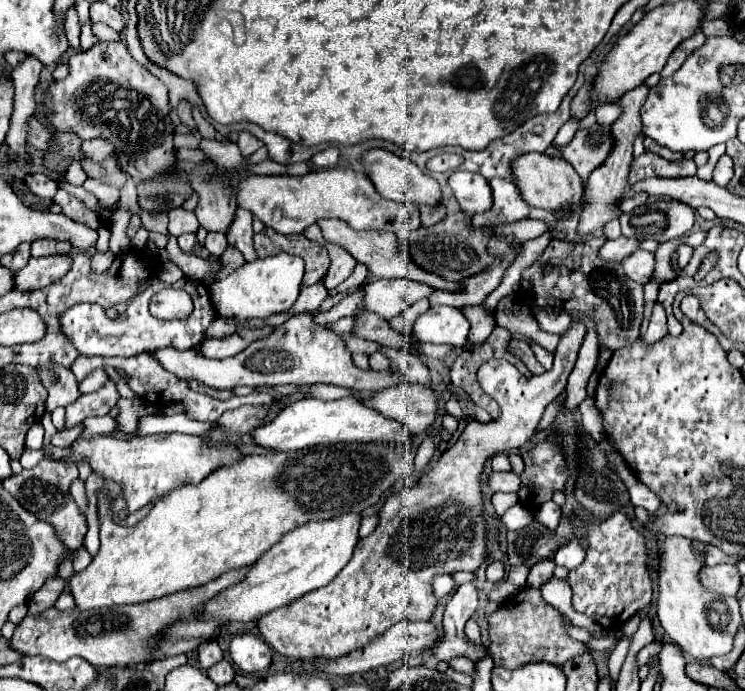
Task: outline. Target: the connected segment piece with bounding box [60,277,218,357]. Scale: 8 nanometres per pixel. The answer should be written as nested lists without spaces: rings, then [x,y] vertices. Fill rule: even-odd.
[[[182,277],[180,281],[168,285],[164,281],[156,281],[154,285],[146,287],[140,291],[126,307],[124,313],[118,315],[118,319],[110,321],[100,305],[90,305],[90,303],[78,303],[72,309],[68,309],[60,317],[60,327],[62,331],[72,339],[72,345],[82,353],[82,355],[106,355],[106,357],[134,357],[140,353],[152,353],[164,347],[172,349],[192,349],[204,341],[206,329],[214,323],[216,319],[216,309],[210,303],[208,295],[208,285],[204,281],[196,281],[190,277]],[[158,287],[178,287],[184,289],[186,293],[192,295],[194,301],[194,311],[188,319],[174,319],[174,321],[164,321],[156,319],[148,311],[148,301],[154,293],[158,293]]]

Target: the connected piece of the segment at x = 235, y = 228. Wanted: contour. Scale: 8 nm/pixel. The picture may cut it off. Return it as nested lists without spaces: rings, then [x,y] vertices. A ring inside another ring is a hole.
[[[238,207],[236,217],[234,217],[234,221],[232,221],[232,225],[230,225],[228,233],[226,233],[228,243],[234,245],[238,251],[242,251],[246,261],[256,259],[256,253],[252,251],[252,235],[254,235],[252,217],[254,215],[250,211],[246,211],[244,207]]]

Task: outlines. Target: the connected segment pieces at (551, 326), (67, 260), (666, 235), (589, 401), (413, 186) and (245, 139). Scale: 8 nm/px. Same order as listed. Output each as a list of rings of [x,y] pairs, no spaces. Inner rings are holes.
[[[534,309],[534,317],[536,317],[536,321],[540,323],[540,327],[544,331],[558,333],[558,335],[564,335],[570,329],[572,321],[574,321],[566,311],[554,313],[552,309]]]
[[[48,255],[48,257],[38,257],[30,259],[28,265],[16,273],[16,289],[30,291],[30,289],[42,289],[58,279],[62,279],[68,269],[72,267],[72,255]]]
[[[674,199],[646,203],[620,217],[622,235],[634,239],[656,239],[658,243],[690,233],[694,221],[694,207]]]
[[[586,397],[584,403],[580,403],[580,413],[582,413],[582,425],[588,429],[588,433],[596,435],[596,439],[604,439],[604,425],[602,425],[602,413],[596,407],[592,397]]]
[[[368,149],[364,151],[364,155],[360,157],[360,163],[364,165],[366,173],[368,173],[368,179],[374,183],[376,191],[384,197],[384,199],[392,199],[392,201],[398,201],[398,203],[440,203],[442,201],[442,191],[440,191],[440,185],[424,175],[420,171],[420,167],[416,167],[416,163],[412,163],[410,159],[402,159],[386,149]]]
[[[240,131],[240,135],[238,135],[238,147],[240,147],[242,155],[248,157],[248,155],[252,155],[256,149],[264,147],[264,143],[262,143],[260,139],[256,139],[252,133],[248,133],[248,131]]]

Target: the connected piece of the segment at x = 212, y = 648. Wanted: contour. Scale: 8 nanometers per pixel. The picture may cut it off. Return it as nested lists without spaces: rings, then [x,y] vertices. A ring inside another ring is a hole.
[[[206,641],[198,647],[198,661],[200,661],[202,669],[208,669],[210,665],[214,665],[220,659],[222,659],[222,649],[218,647],[216,641]]]

